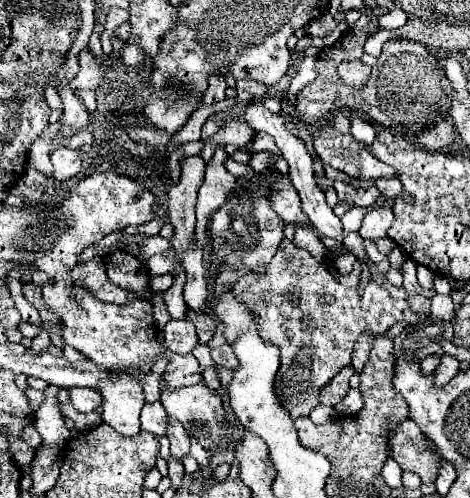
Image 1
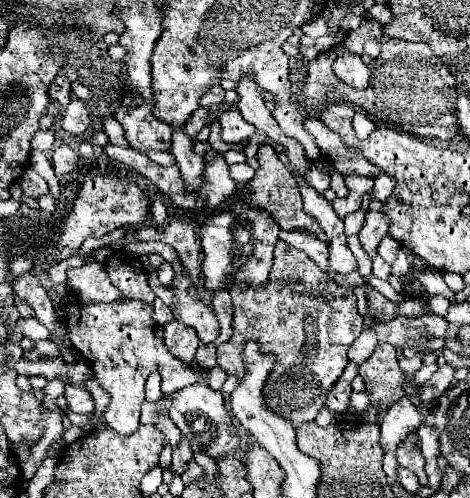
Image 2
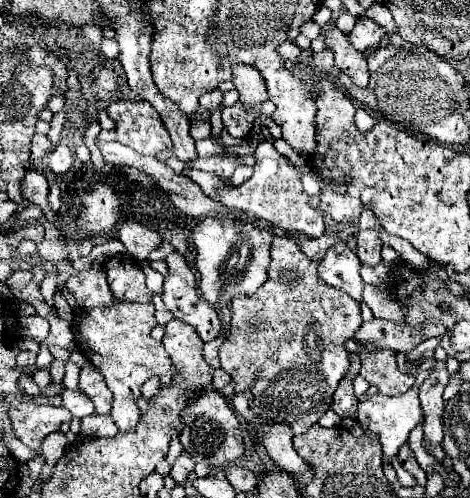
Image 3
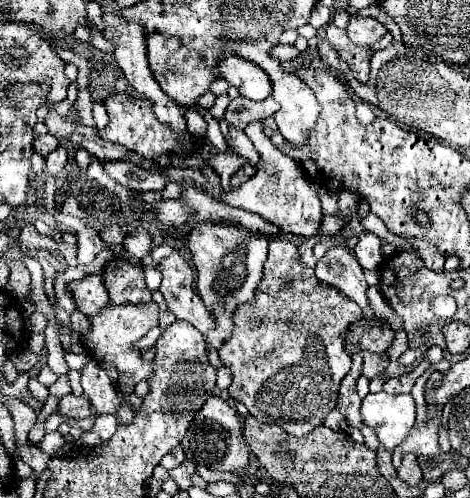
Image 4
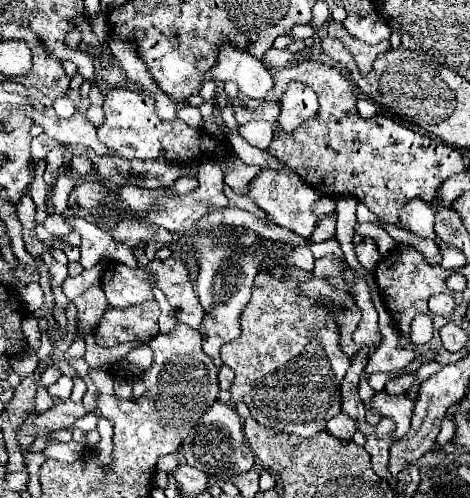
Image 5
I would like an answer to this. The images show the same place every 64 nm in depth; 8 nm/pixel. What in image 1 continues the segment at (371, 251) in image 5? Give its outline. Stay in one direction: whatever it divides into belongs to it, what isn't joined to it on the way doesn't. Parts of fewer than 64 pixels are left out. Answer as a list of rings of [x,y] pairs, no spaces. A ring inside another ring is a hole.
[[[382,206],[382,208],[374,208],[368,211],[362,221],[360,228],[360,236],[364,240],[372,240],[376,242],[378,238],[384,238],[388,228],[392,226],[392,208],[390,206]]]

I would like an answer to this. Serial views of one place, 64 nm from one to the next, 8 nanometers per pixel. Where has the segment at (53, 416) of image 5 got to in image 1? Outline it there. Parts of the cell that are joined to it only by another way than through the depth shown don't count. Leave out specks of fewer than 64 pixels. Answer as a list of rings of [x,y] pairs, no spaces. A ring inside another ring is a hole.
[[[68,388],[70,404],[78,412],[94,412],[102,404],[102,394],[94,388]]]

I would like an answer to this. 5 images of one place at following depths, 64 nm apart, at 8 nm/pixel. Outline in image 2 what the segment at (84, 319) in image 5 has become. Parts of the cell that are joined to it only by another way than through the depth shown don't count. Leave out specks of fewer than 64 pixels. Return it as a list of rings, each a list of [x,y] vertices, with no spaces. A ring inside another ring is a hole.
[[[96,260],[86,266],[80,266],[80,268],[70,268],[66,274],[68,274],[66,284],[86,304],[120,300],[120,292],[116,292],[116,288],[108,280],[104,264],[100,264]]]

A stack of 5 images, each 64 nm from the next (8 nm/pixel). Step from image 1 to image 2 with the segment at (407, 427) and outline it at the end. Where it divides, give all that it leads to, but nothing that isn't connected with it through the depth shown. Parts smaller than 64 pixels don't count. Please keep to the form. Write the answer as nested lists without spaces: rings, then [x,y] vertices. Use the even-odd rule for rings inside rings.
[[[408,434],[408,438],[404,438],[404,442],[398,446],[396,458],[398,458],[398,464],[408,468],[410,472],[414,472],[420,482],[428,482],[426,472],[424,472],[424,456],[422,456],[422,452],[416,450],[414,440],[416,440],[414,434]]]

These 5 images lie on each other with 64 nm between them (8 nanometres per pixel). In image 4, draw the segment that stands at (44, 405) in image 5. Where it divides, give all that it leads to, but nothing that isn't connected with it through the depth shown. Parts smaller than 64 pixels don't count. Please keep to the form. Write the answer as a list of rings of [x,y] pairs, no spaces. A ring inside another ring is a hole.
[[[30,378],[30,382],[28,382],[28,388],[30,388],[30,392],[32,392],[32,396],[40,402],[40,404],[44,404],[46,402],[46,398],[48,398],[48,388],[46,386],[42,386],[36,378]]]

